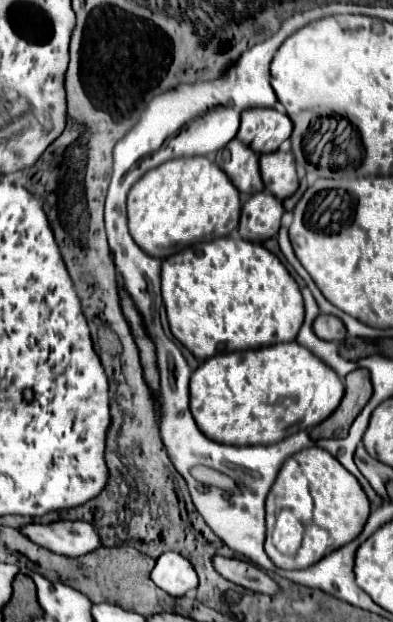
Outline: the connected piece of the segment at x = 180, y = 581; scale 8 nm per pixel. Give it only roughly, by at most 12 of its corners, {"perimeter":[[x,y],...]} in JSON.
{"perimeter":[[174,551],[156,561],[150,579],[172,597],[198,587],[190,561]]}

